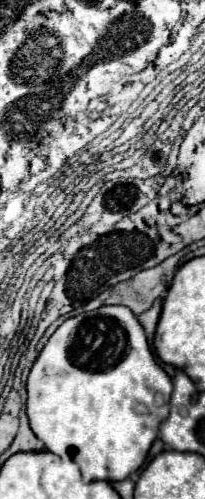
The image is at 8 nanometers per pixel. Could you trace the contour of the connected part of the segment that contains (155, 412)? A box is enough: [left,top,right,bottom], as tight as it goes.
[26,305,172,483]

